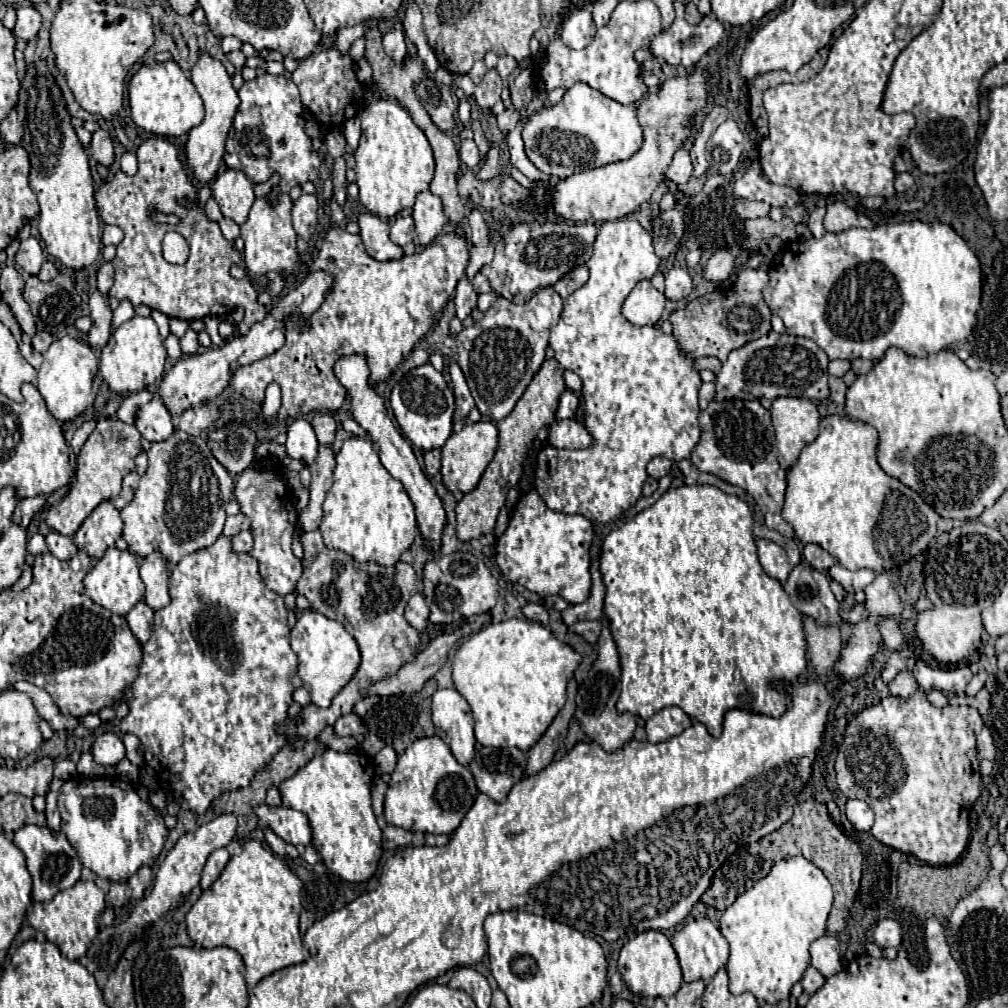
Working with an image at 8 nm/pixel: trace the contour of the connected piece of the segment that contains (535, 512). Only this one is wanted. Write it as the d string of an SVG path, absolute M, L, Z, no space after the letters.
M536 490L524 494L514 506L510 524L496 544L496 562L502 574L540 596L562 596L568 604L582 604L590 594L592 522L580 514L552 512Z

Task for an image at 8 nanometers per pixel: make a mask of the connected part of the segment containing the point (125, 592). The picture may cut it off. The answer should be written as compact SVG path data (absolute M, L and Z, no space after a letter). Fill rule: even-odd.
M108 548L106 554L98 560L98 564L86 574L84 578L84 590L86 596L108 608L110 612L116 612L120 616L126 616L136 602L140 602L144 598L144 584L138 576L138 560L134 554L130 554L128 550L118 550L118 548Z

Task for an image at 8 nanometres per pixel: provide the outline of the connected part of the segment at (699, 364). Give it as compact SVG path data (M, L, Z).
M704 357L695 359L696 370L711 370L714 374L720 372L722 362L715 357Z

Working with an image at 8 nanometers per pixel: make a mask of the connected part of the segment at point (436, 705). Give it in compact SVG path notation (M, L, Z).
M438 688L432 696L432 722L446 732L452 754L460 764L468 764L474 756L474 718L468 702L456 692Z

